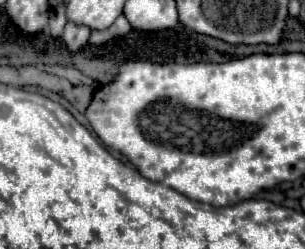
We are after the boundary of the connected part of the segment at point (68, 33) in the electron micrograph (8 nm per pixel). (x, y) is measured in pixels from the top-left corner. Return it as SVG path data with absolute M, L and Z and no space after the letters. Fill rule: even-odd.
M67 22L65 32L63 32L63 40L69 50L79 50L81 46L87 44L89 34L91 34L91 30L87 26L77 26L73 22Z

